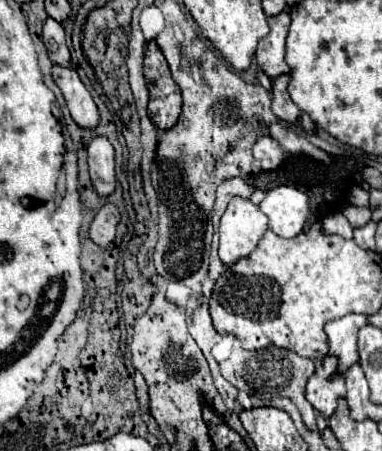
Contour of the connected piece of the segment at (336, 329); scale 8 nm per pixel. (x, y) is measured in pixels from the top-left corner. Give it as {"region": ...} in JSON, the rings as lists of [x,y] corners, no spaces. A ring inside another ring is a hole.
{"region":[[[345,314],[343,318],[327,322],[325,332],[329,336],[329,354],[337,354],[341,372],[345,372],[351,364],[359,362],[357,330],[365,324],[365,314]]]}

